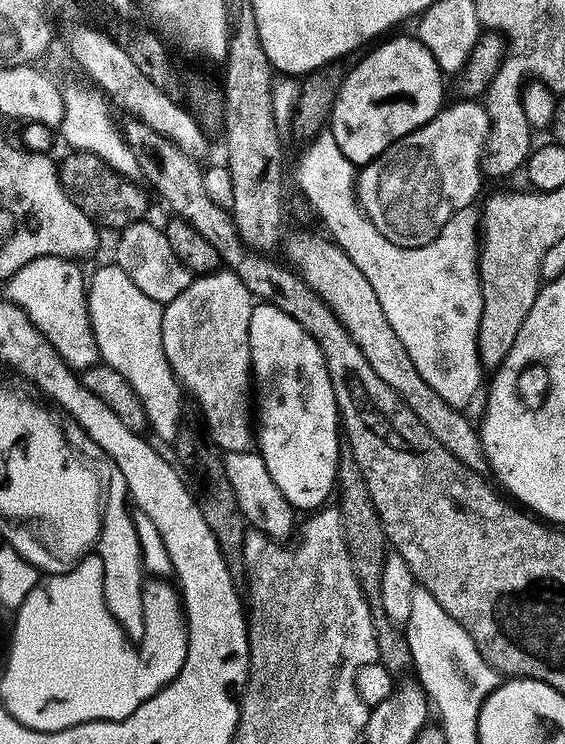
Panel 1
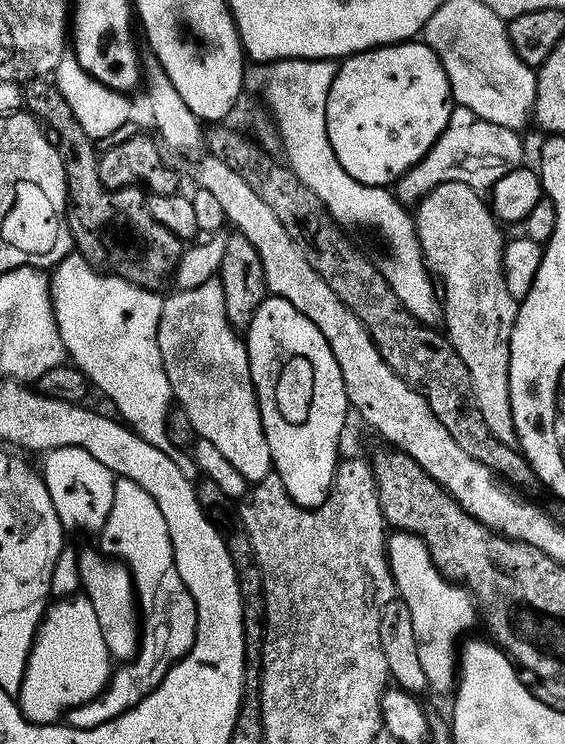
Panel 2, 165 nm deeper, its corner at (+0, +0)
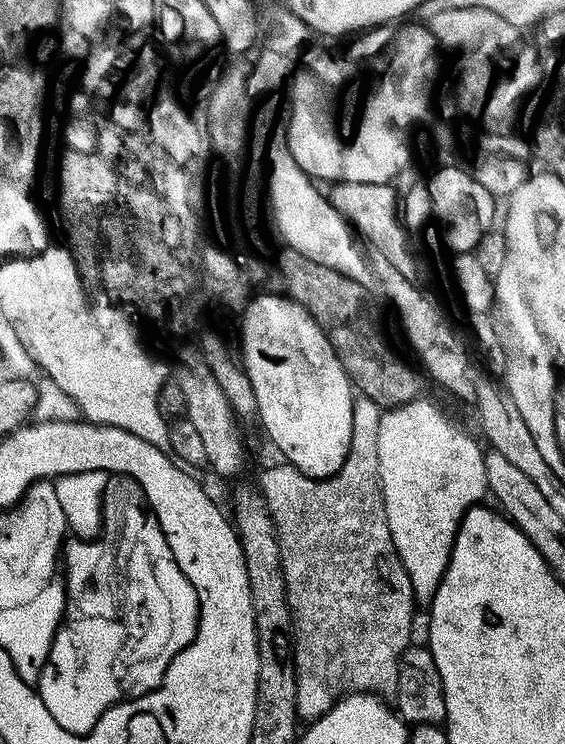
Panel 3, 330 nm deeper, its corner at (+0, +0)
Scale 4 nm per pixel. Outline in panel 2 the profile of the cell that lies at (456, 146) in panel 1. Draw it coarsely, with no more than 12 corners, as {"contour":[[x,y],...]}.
{"contour":[[453,107],[399,183],[488,190],[521,167],[520,136]]}

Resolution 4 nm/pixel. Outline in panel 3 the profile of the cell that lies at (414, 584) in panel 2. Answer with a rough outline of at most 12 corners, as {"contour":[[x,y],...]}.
{"contour":[[430,401],[381,415],[384,514],[431,602],[486,496],[482,448]]}

